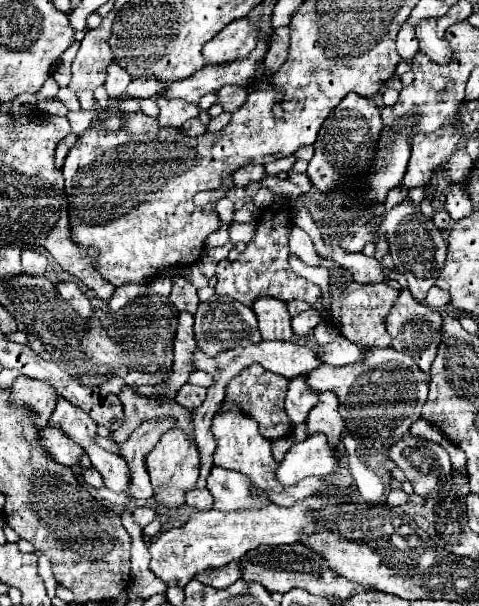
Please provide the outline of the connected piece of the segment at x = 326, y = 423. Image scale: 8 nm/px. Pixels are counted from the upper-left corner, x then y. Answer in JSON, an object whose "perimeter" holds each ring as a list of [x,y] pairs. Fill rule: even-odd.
{"perimeter":[[[322,393],[320,401],[310,409],[306,419],[306,433],[324,433],[332,447],[338,447],[342,441],[344,421],[338,411],[338,401],[334,393]]]}

